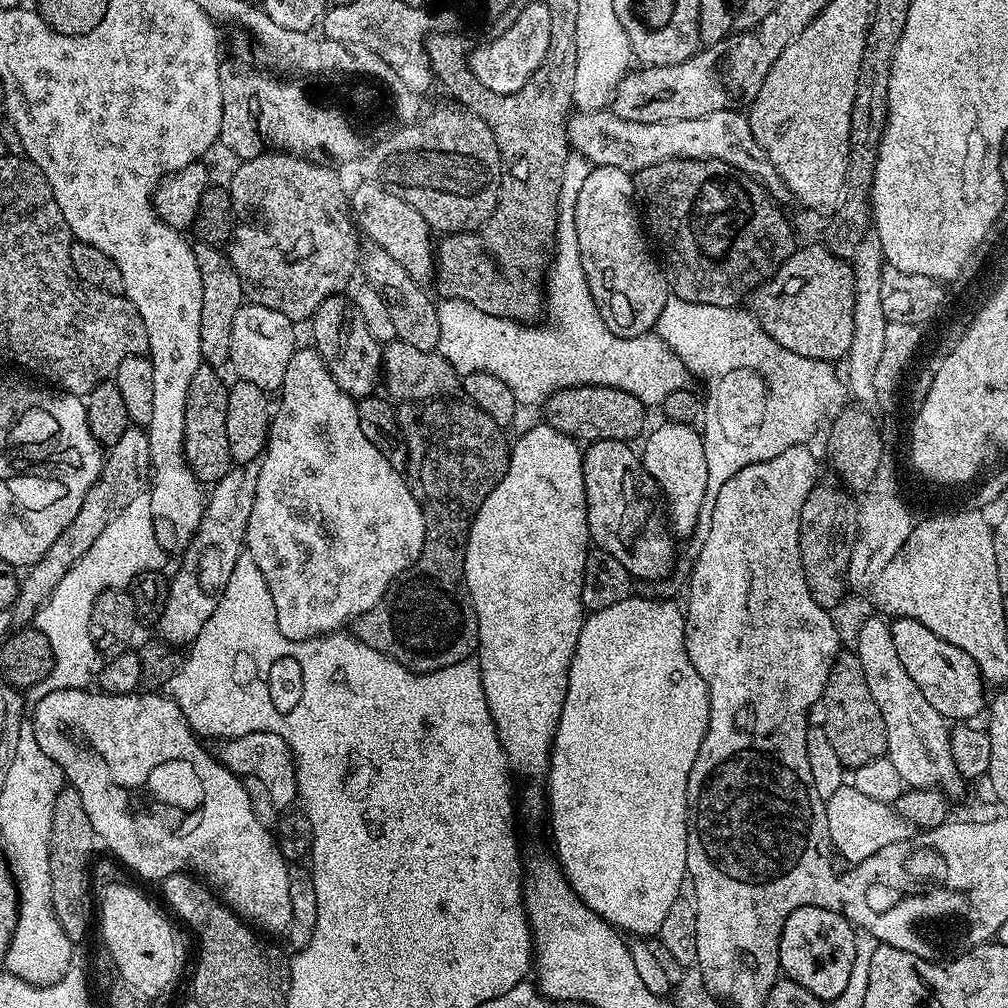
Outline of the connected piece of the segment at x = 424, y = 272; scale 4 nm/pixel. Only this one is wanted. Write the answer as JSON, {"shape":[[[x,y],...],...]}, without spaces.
{"shape":[[[369,182],[360,184],[350,192],[350,212],[358,225],[359,231],[372,239],[375,247],[386,250],[398,266],[402,266],[421,286],[428,286],[434,280],[434,237],[433,229],[428,227],[426,218],[410,206],[410,202],[402,202],[390,190],[386,190],[381,184]]]}

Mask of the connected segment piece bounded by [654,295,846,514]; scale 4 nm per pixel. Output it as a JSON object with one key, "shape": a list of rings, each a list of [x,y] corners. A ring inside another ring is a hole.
{"shape":[[[669,295],[654,329],[693,377],[704,379],[706,494],[702,506],[708,514],[714,510],[718,490],[738,470],[778,458],[782,450],[807,445],[820,423],[839,416],[846,406],[845,381],[829,361],[802,358],[786,350],[765,334],[751,311],[742,309],[695,304]]]}

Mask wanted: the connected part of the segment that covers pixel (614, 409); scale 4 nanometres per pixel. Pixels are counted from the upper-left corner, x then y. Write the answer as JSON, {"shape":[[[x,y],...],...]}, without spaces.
{"shape":[[[587,384],[556,392],[544,401],[542,411],[544,411],[543,419],[548,425],[577,442],[594,440],[632,442],[635,441],[634,438],[640,431],[641,433],[645,431],[645,404],[638,402],[634,394],[626,394],[626,390],[618,390],[610,386]]]}

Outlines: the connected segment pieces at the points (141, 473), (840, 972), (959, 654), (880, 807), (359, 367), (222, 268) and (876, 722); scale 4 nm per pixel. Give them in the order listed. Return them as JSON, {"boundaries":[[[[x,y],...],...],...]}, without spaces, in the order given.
{"boundaries":[[[[130,426],[127,432],[118,438],[118,442],[109,445],[103,470],[87,491],[81,510],[78,510],[73,522],[70,522],[66,530],[54,540],[43,558],[27,569],[26,575],[21,579],[20,593],[10,609],[12,619],[17,625],[27,625],[35,617],[36,611],[50,598],[54,586],[58,586],[58,582],[70,570],[70,566],[74,566],[86,551],[90,550],[90,546],[98,540],[102,531],[106,530],[135,498],[145,493],[146,477],[149,475],[151,462],[148,433],[141,427]]],[[[802,906],[792,911],[780,935],[780,970],[822,1002],[838,998],[850,982],[850,970],[856,957],[856,933],[852,921],[830,908]]],[[[897,616],[891,621],[894,650],[898,650],[898,662],[906,669],[906,674],[914,678],[914,686],[922,690],[926,702],[938,710],[938,714],[948,722],[972,722],[975,716],[985,711],[986,681],[980,667],[966,654],[966,650],[958,650],[958,646],[950,646],[934,630],[926,630],[922,622],[914,618]]],[[[845,782],[838,790],[834,790],[824,805],[828,836],[837,857],[840,856],[849,865],[863,864],[872,859],[878,850],[890,846],[896,840],[907,840],[910,835],[910,825],[907,820],[896,812],[891,804],[874,802],[874,798],[866,798],[866,794],[858,794],[851,783]]],[[[344,294],[331,296],[326,298],[326,302],[322,302],[322,306],[318,306],[318,310],[310,317],[311,343],[326,362],[334,382],[342,386],[344,393],[353,398],[363,398],[373,395],[381,383],[382,344],[374,338],[374,334],[370,334],[370,330],[366,330],[362,314],[355,303],[346,297]]],[[[192,244],[192,253],[198,262],[198,274],[202,274],[202,322],[198,322],[200,339],[200,359],[207,367],[223,369],[230,361],[230,334],[234,334],[234,314],[244,303],[246,297],[242,282],[234,270],[227,251],[214,244]]],[[[841,651],[833,660],[824,687],[823,708],[822,731],[826,734],[826,738],[830,738],[830,746],[834,746],[834,751],[845,769],[857,768],[887,753],[886,722],[882,722],[882,714],[870,694],[870,686],[866,686],[866,678],[862,674],[862,662],[856,657],[855,651]]]]}

